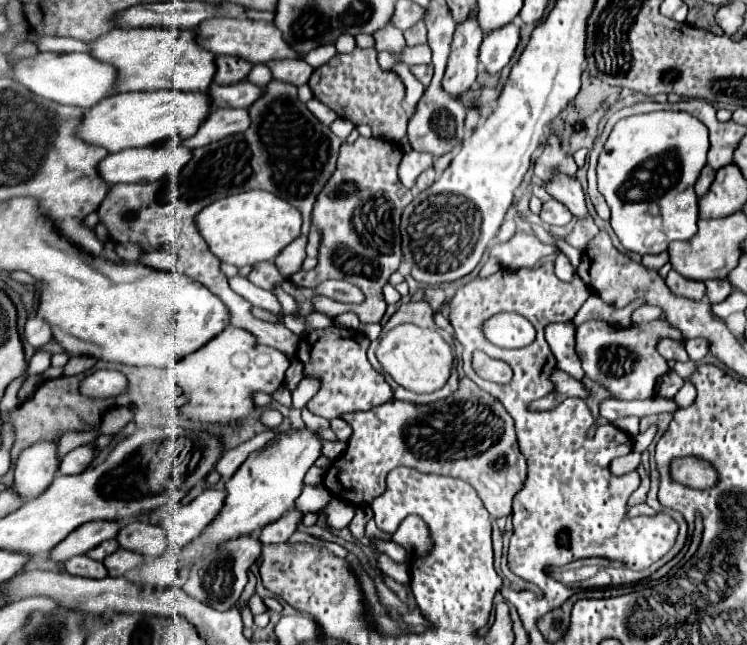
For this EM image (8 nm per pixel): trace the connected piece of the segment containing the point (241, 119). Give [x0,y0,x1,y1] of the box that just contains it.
[178,109,250,149]

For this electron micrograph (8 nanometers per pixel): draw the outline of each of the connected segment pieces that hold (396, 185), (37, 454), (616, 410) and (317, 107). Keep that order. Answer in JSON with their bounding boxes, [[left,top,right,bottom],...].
[[290,137,412,323],[14,441,58,501],[600,399,676,423],[306,99,338,125]]

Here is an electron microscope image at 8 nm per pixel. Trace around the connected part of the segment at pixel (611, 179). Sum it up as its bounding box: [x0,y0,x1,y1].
[598,111,708,255]

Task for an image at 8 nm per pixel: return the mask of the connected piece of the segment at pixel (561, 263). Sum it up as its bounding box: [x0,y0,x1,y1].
[554,253,576,281]

